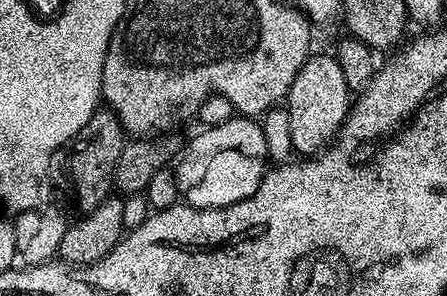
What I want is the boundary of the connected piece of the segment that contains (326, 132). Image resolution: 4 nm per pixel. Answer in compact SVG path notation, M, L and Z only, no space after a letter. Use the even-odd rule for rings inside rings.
M310 55L305 65L295 74L287 97L289 104L289 140L293 148L305 158L313 158L325 151L345 127L351 115L351 91L336 55Z

